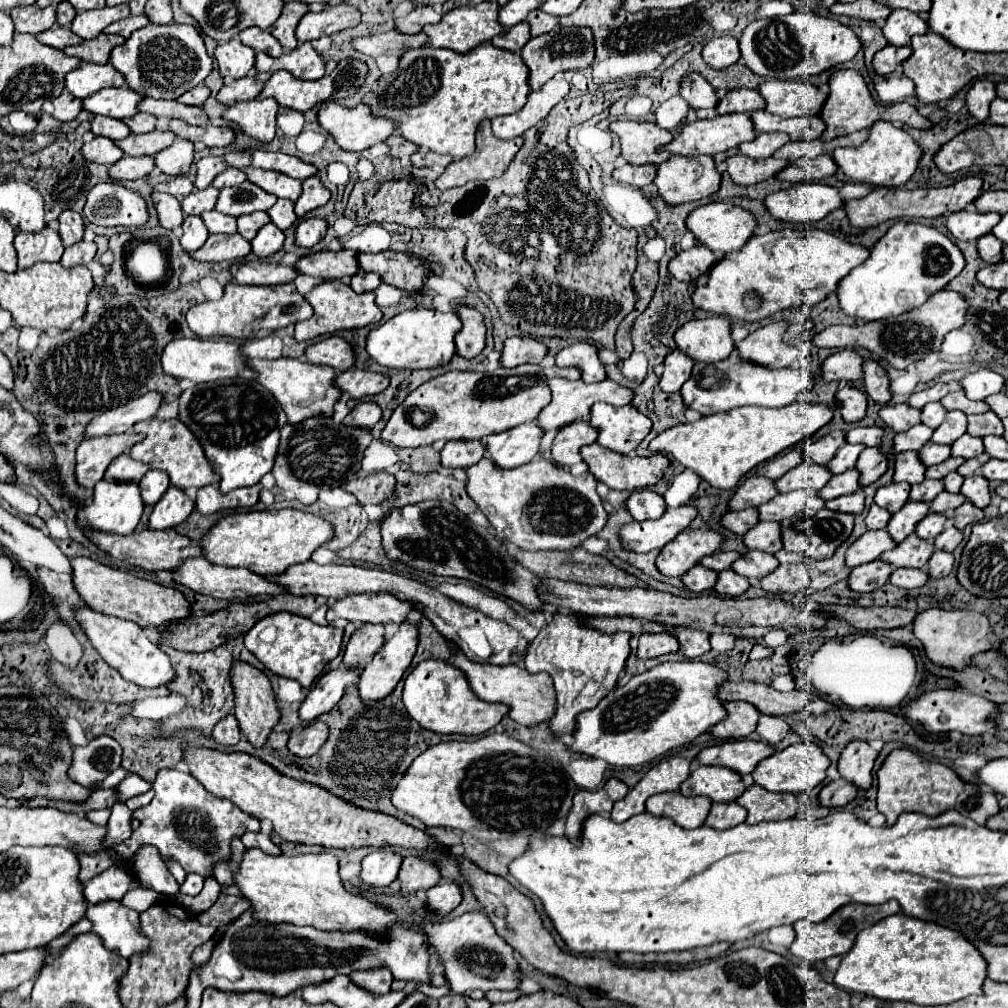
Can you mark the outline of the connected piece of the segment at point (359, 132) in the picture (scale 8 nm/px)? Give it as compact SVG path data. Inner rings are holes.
M333 100L321 104L319 124L337 140L343 150L359 152L371 148L373 144L387 140L397 124L383 116L373 116L371 106L357 104L353 108L345 108Z

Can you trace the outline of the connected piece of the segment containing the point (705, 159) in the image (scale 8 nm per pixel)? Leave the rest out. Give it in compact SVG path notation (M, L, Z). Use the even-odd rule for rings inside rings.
M671 156L667 162L657 166L657 176L653 180L659 196L671 206L707 198L719 188L719 182L721 182L721 174L715 170L715 162L711 156L693 156L693 158Z

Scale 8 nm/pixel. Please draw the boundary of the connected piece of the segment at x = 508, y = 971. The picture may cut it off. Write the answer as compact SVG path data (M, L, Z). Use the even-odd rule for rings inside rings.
M469 912L443 924L431 924L431 922L423 924L419 916L411 916L409 922L423 926L429 938L429 944L433 946L433 952L439 954L439 960L445 966L445 978L449 980L449 986L453 988L453 992L463 994L475 988L483 992L493 988L499 988L499 990L517 988L519 962L513 956L515 952L511 946L507 946L507 942L501 936L497 936L493 924L483 912Z

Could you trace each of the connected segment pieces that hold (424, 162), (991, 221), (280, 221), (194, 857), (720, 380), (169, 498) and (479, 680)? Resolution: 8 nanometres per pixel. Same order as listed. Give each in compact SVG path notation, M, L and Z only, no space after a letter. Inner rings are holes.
M419 150L411 156L411 162L413 166L421 168L421 166L433 166L433 164L441 164L441 166L449 166L453 162L453 158L449 156L441 156L441 154L435 154L435 152L429 152L429 150Z
M951 212L947 216L947 230L951 232L953 238L965 240L965 242L975 242L977 238L985 236L991 232L991 228L1001 220L999 214L979 214L979 212Z
M279 200L273 208L269 208L267 214L271 216L271 222L273 222L277 228L281 228L281 230L287 230L287 228L293 226L295 220L297 220L297 216L295 216L295 212L293 212L293 202L291 202L291 200Z
M159 770L153 782L155 798L151 804L137 808L133 812L139 818L141 826L133 832L129 840L115 846L119 860L131 860L139 846L153 844L159 848L161 856L175 858L185 872L197 872L201 876L211 874L211 868L217 860L229 858L229 842L233 836L241 836L243 832L259 832L259 820L251 814L245 814L237 806L227 800L219 800L209 794L191 774L179 770Z
M733 352L729 358L705 364L695 362L691 378L681 386L681 396L685 408L697 410L701 416L727 412L739 406L763 406L763 408L781 408L785 404L795 402L797 394L809 390L813 386L813 376L809 370L765 370L751 362L741 362L737 358L737 352Z
M171 486L165 492L165 498L161 498L157 506L153 506L147 526L149 530L169 530L185 522L191 512L193 512L193 500L189 500L183 490Z
M447 642L447 644L453 652L449 662L467 676L471 690L477 694L477 698L481 698L485 702L507 704L509 718L513 718L515 722L525 724L525 726L533 726L533 724L539 724L539 722L545 722L551 718L551 714L555 712L555 698L553 698L553 690L551 690L551 682L549 682L547 674L541 674L541 672L529 674L525 668L519 668L515 664L493 666L493 664L485 664L485 662L473 662L455 646L455 642Z

